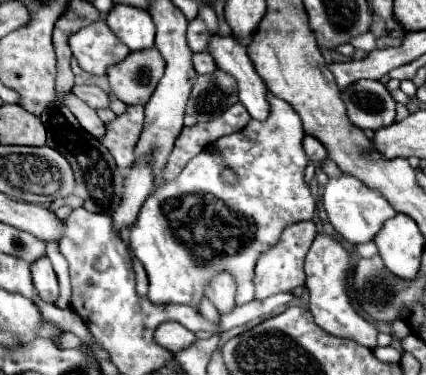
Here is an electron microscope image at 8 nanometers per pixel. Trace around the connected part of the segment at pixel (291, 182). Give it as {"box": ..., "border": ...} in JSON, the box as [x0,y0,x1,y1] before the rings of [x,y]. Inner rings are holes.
{"box":[130,91,316,309],"border":[[[268,91],[266,99],[270,103],[270,117],[266,121],[252,121],[248,129],[220,137],[218,143],[212,143],[212,151],[208,147],[192,157],[174,181],[168,181],[144,201],[130,233],[130,249],[142,261],[148,273],[150,303],[188,305],[198,309],[200,301],[204,299],[204,289],[220,271],[226,271],[234,277],[238,287],[238,303],[252,301],[254,267],[258,257],[276,247],[286,227],[300,221],[310,221],[314,217],[316,201],[310,193],[308,183],[304,181],[308,157],[302,149],[302,121],[298,113],[272,91]],[[224,171],[232,171],[236,175],[234,185],[222,181]]]}

